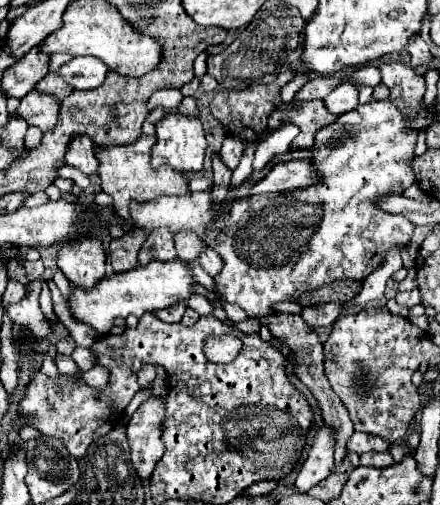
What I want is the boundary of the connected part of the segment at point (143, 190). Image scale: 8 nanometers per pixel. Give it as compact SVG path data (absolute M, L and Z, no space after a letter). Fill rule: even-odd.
M142 136L134 144L126 146L108 146L108 148L96 148L98 156L98 176L102 180L102 190L114 198L116 212L122 218L130 220L128 206L132 200L136 202L148 202L156 200L164 194L186 194L188 192L188 178L174 170L154 170L150 166L150 148L154 144L154 136Z

